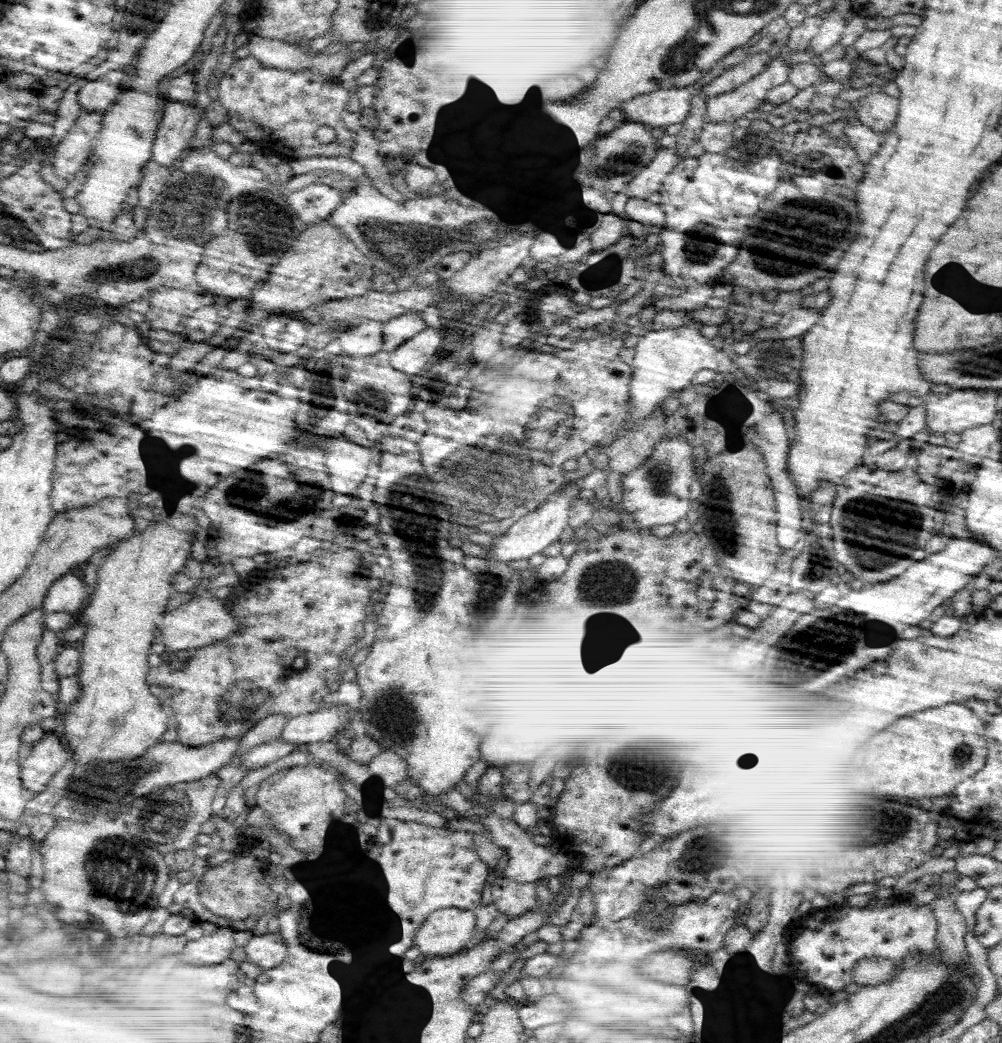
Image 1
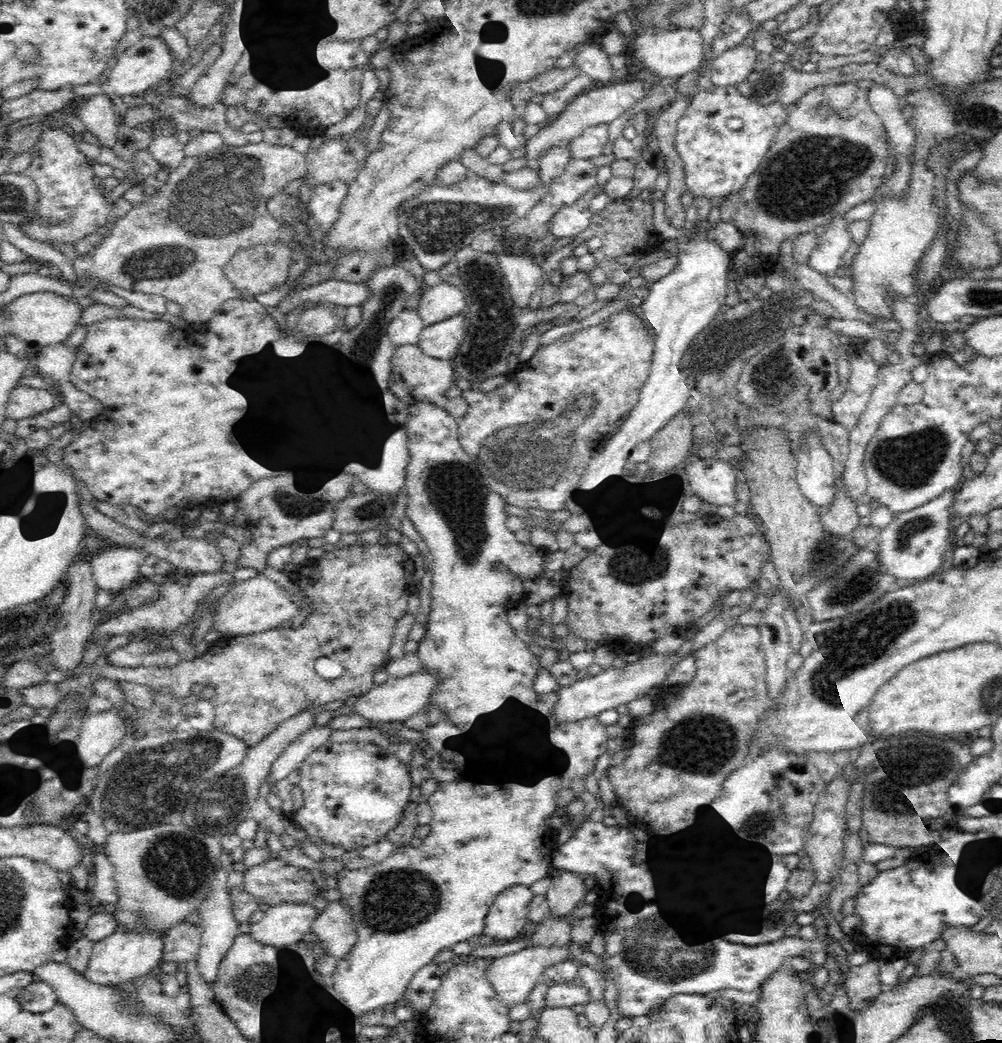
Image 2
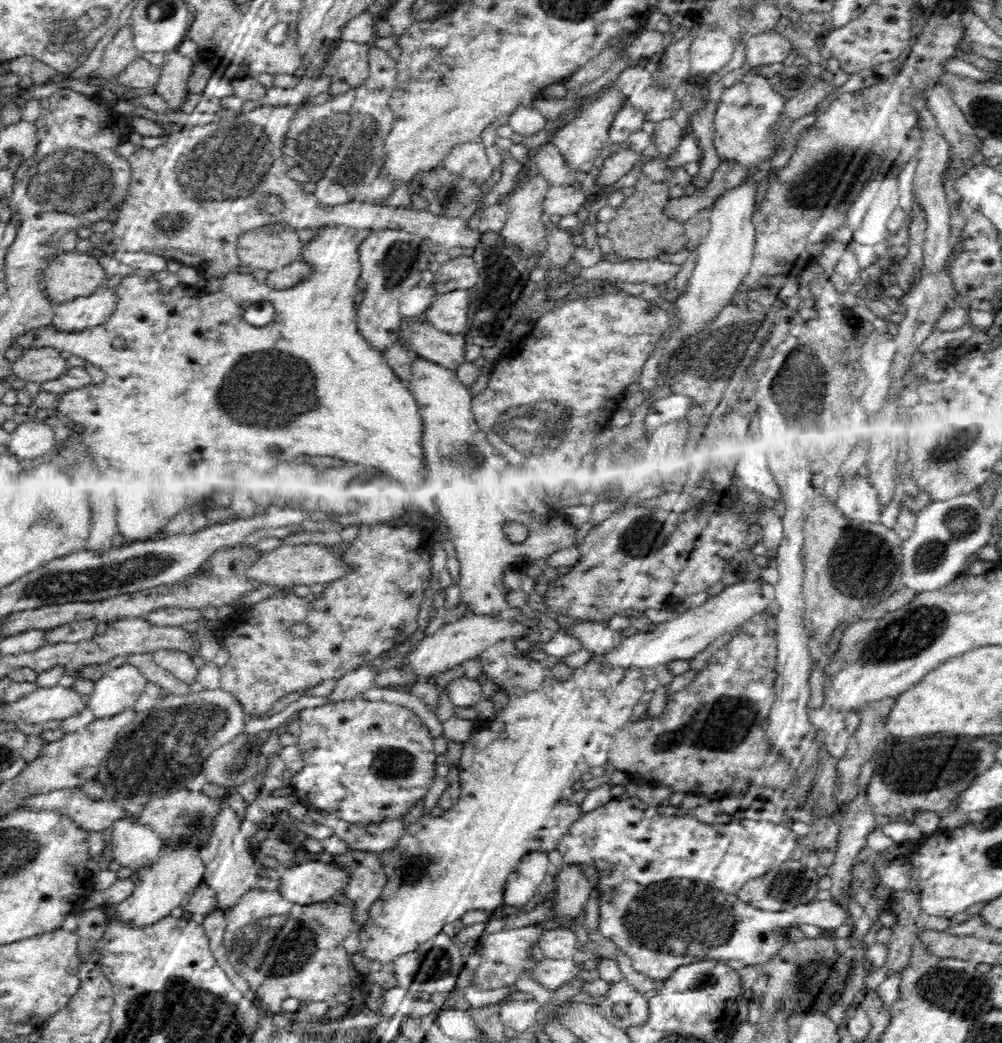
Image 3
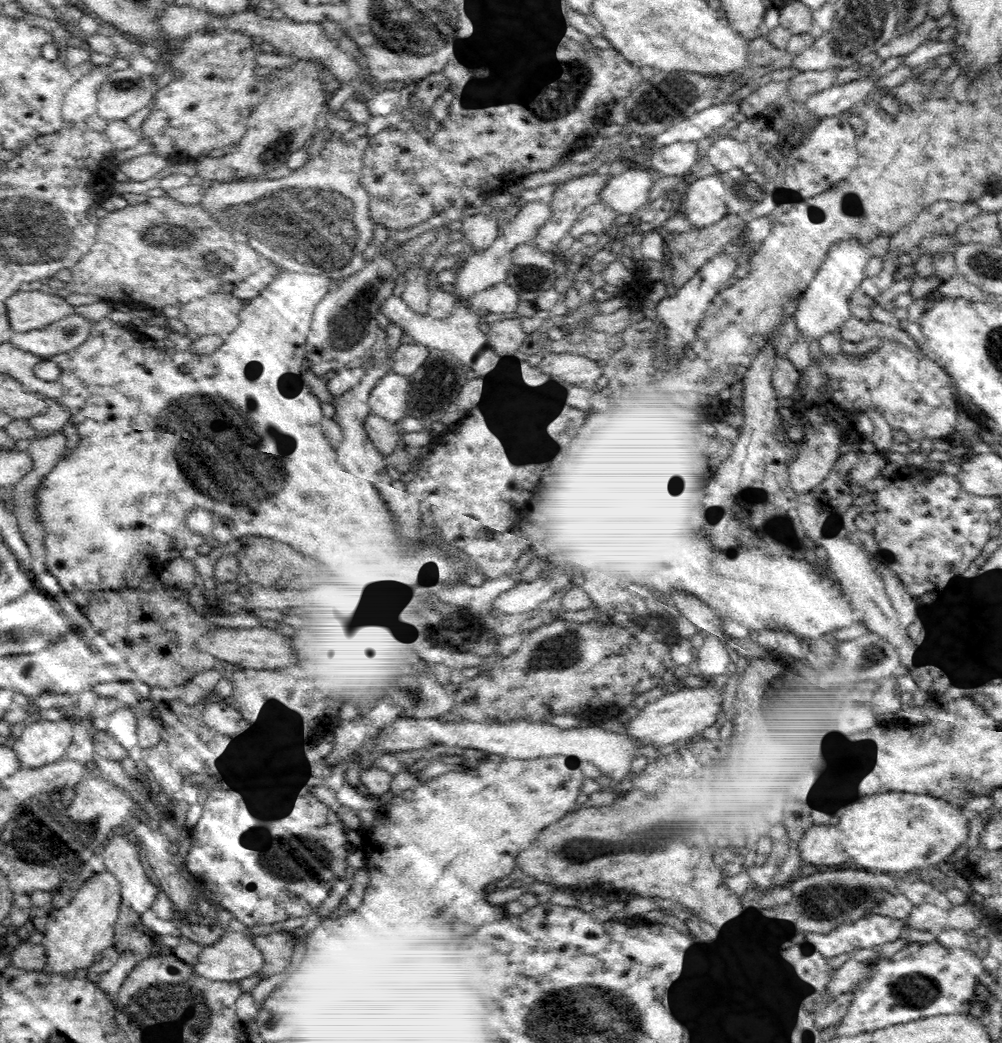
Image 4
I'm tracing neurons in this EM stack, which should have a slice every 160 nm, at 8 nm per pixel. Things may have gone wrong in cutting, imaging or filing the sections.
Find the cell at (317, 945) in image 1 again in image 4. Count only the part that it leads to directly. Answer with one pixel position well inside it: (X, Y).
(445, 840)

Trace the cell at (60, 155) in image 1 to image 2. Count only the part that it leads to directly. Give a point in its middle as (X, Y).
(98, 112)

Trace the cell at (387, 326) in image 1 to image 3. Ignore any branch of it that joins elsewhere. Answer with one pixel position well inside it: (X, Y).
(460, 274)

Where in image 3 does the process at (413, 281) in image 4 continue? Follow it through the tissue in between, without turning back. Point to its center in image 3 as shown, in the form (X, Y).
(470, 161)

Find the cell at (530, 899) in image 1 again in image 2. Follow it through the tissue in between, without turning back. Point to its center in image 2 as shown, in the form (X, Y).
(567, 892)

